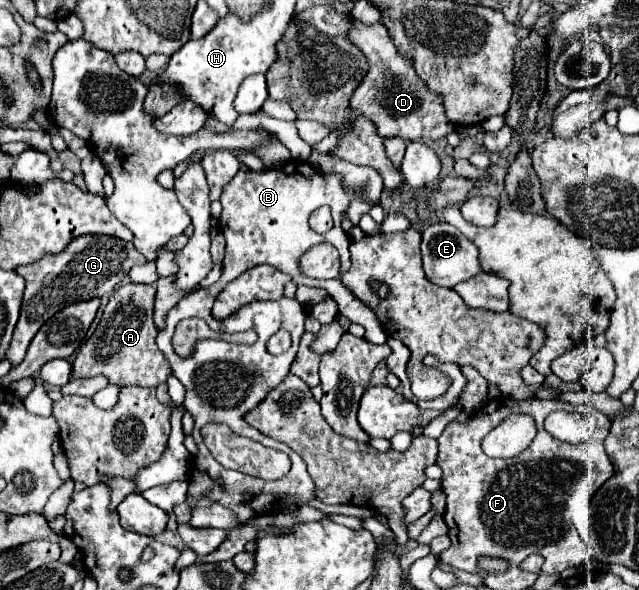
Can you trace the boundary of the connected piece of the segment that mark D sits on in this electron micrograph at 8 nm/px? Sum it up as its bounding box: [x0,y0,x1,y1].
[346,18,454,140]

